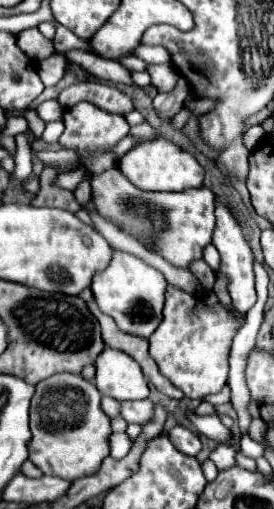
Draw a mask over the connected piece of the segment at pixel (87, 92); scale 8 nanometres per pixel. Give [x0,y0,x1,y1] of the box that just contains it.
[58,82,133,114]

